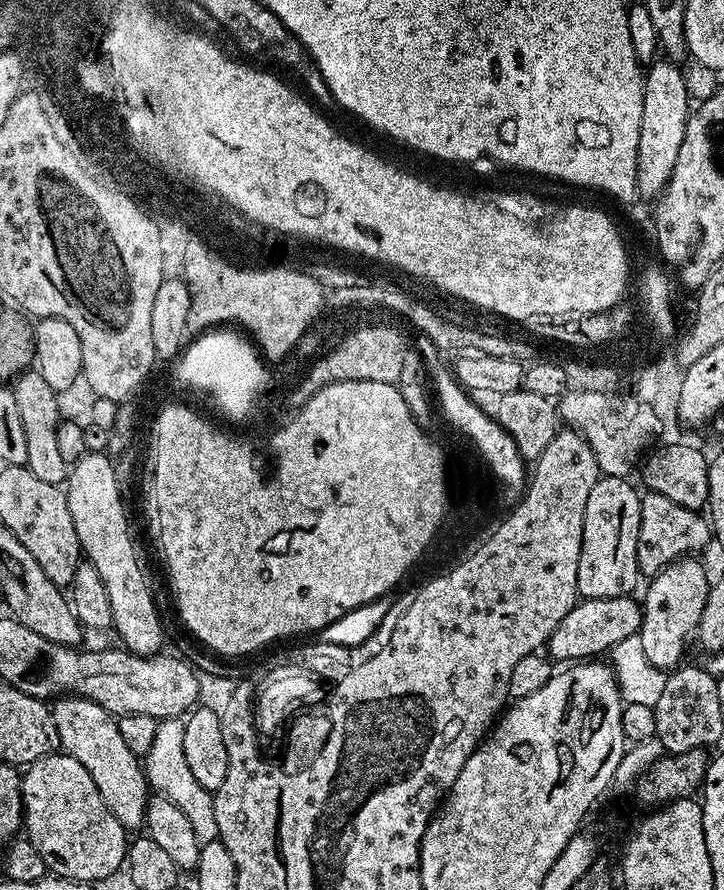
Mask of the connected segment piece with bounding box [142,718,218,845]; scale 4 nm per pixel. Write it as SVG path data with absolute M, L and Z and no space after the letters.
M161 719L155 730L152 732L152 741L147 756L143 757L142 767L144 777L148 780L148 787L153 793L170 798L190 818L194 826L194 834L198 842L214 842L218 838L218 822L214 818L213 793L207 792L190 771L190 766L186 766L186 754L182 751L182 740L184 738L184 720Z

